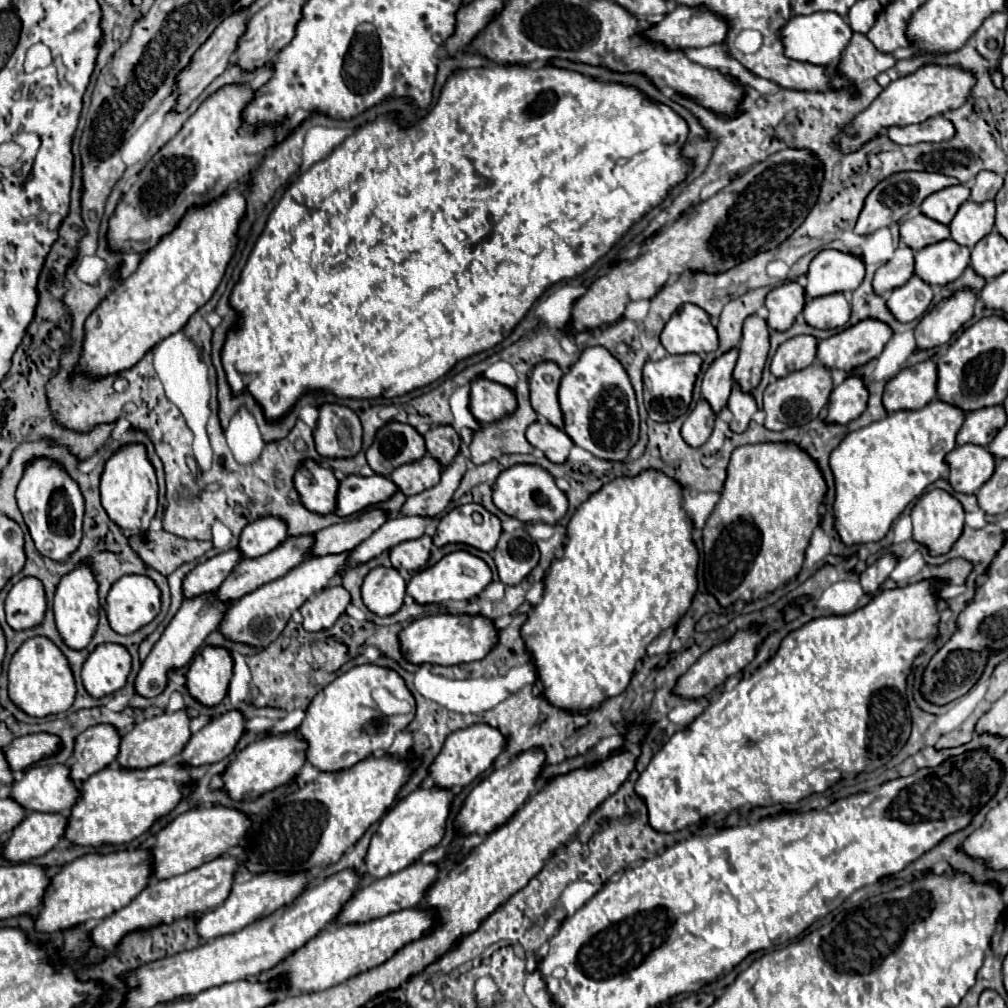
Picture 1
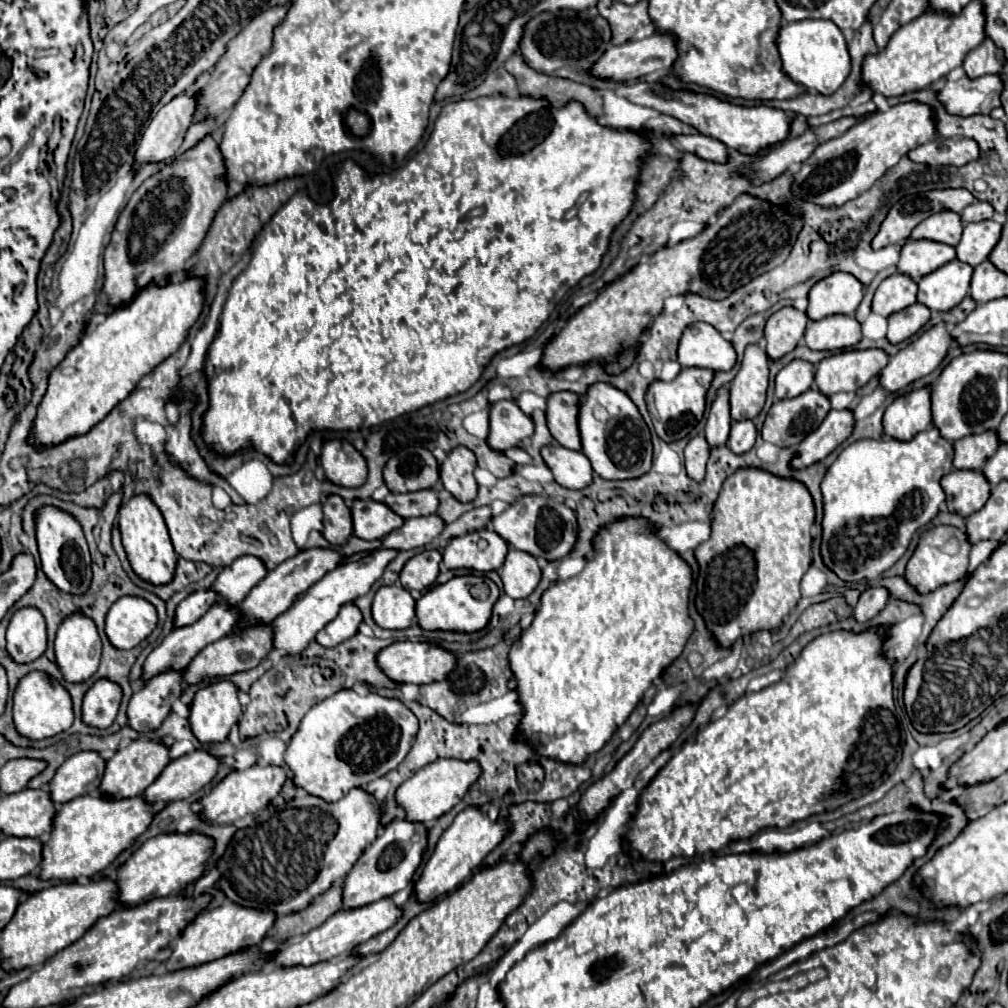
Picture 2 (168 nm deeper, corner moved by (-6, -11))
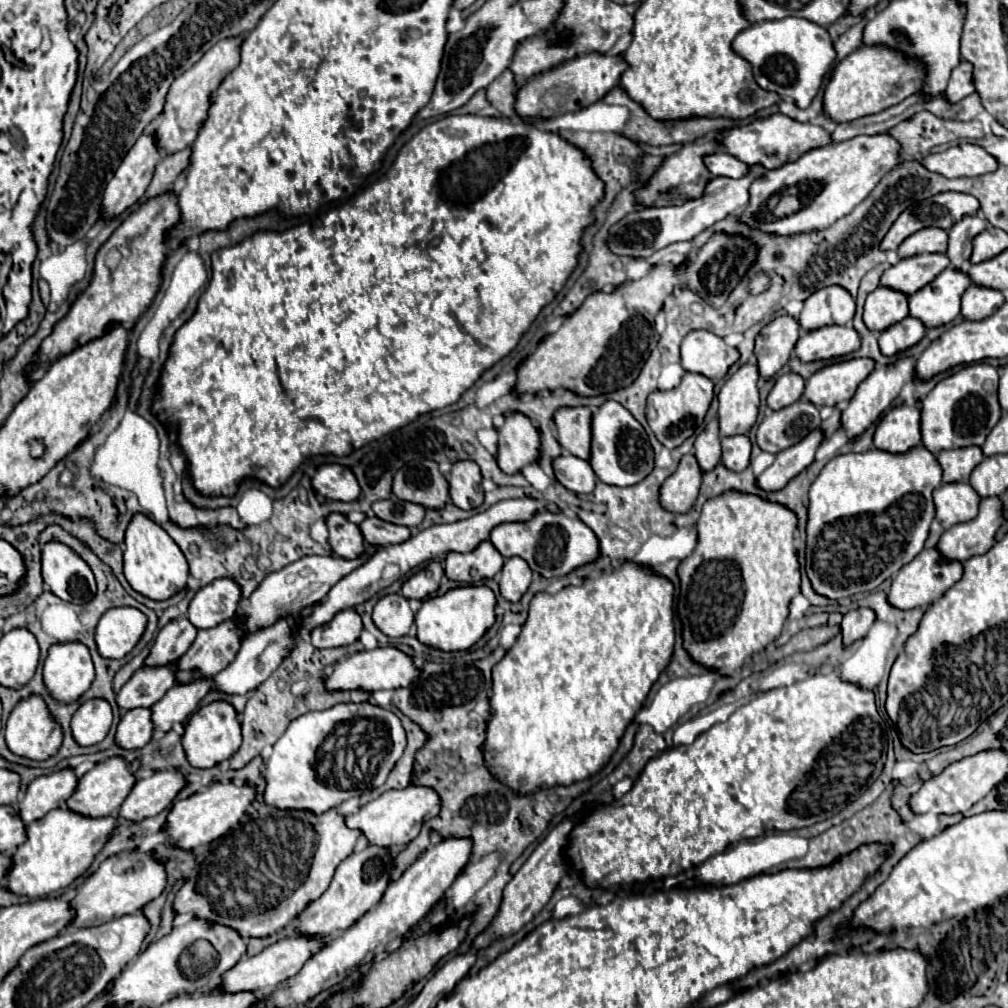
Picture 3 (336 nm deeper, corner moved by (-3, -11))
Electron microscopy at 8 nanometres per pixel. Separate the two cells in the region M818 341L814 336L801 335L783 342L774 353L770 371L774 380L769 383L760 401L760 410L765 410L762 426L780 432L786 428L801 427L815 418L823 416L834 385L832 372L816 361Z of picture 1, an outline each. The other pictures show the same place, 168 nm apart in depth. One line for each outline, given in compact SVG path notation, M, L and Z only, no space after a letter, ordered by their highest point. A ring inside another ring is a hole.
M801 335L783 342L774 353L770 371L774 379L808 368L816 361L818 341L814 336Z
M814 361L808 368L791 372L784 378L774 379L765 388L763 399L760 401L761 412L765 410L765 420L761 420L762 426L767 430L780 432L786 428L804 426L807 422L823 416L829 403L829 395L834 388L831 373L829 368Z

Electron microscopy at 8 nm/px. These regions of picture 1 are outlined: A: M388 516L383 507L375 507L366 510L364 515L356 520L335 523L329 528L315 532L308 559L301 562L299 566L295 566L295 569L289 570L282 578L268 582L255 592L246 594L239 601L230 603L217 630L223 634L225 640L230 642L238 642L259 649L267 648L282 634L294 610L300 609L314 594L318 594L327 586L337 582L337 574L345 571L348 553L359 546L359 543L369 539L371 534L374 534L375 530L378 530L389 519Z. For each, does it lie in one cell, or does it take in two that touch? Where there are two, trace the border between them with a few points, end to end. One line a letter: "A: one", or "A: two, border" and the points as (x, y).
A: two, border (347, 553), (343, 551), (329, 555), (309, 556)

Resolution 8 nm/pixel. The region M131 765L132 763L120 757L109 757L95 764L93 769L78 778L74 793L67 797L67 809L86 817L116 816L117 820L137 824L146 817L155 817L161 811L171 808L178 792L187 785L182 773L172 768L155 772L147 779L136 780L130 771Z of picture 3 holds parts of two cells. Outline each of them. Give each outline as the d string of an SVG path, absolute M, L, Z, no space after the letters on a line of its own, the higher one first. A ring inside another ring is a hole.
M109 757L94 765L85 775L78 778L78 784L74 793L67 797L66 806L73 813L92 818L116 816L118 808L130 790L136 784L136 778L130 771L132 763L126 762L125 758Z
M172 768L155 772L147 779L137 780L118 808L117 820L137 824L146 817L155 817L161 811L171 808L178 792L187 785L186 782L182 773Z

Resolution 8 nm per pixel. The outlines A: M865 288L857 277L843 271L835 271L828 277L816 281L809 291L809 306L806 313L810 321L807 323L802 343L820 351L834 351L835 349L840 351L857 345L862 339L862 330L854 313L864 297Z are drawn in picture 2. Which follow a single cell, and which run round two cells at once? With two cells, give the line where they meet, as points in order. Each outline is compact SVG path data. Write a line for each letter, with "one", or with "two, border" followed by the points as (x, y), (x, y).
A: two, border (853, 314), (833, 313), (822, 316), (817, 320), (810, 320)

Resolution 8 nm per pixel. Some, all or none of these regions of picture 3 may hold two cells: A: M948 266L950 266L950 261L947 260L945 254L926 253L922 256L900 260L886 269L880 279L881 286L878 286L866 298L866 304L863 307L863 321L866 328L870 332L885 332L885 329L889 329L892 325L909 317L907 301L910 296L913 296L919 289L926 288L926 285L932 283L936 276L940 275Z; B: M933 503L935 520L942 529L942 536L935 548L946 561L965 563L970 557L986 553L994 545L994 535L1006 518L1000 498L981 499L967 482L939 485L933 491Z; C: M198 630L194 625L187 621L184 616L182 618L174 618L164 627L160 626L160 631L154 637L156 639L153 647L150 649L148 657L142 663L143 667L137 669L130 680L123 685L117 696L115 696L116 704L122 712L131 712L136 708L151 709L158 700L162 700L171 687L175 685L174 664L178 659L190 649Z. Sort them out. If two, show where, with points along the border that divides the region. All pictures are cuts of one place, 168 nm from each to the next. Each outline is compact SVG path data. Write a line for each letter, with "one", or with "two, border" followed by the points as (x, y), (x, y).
A: two, border (881, 286), (903, 292), (909, 297)
B: two, border (981, 499), (978, 511), (972, 518), (942, 530)
C: two, border (173, 664), (165, 664), (155, 668), (142, 667)

